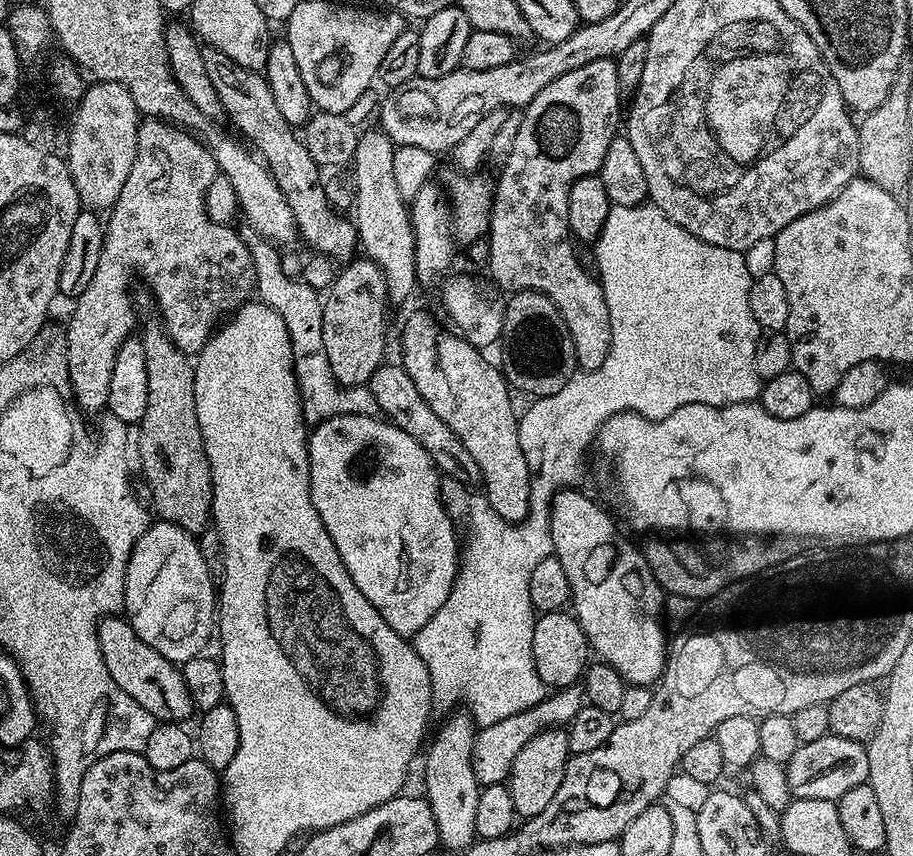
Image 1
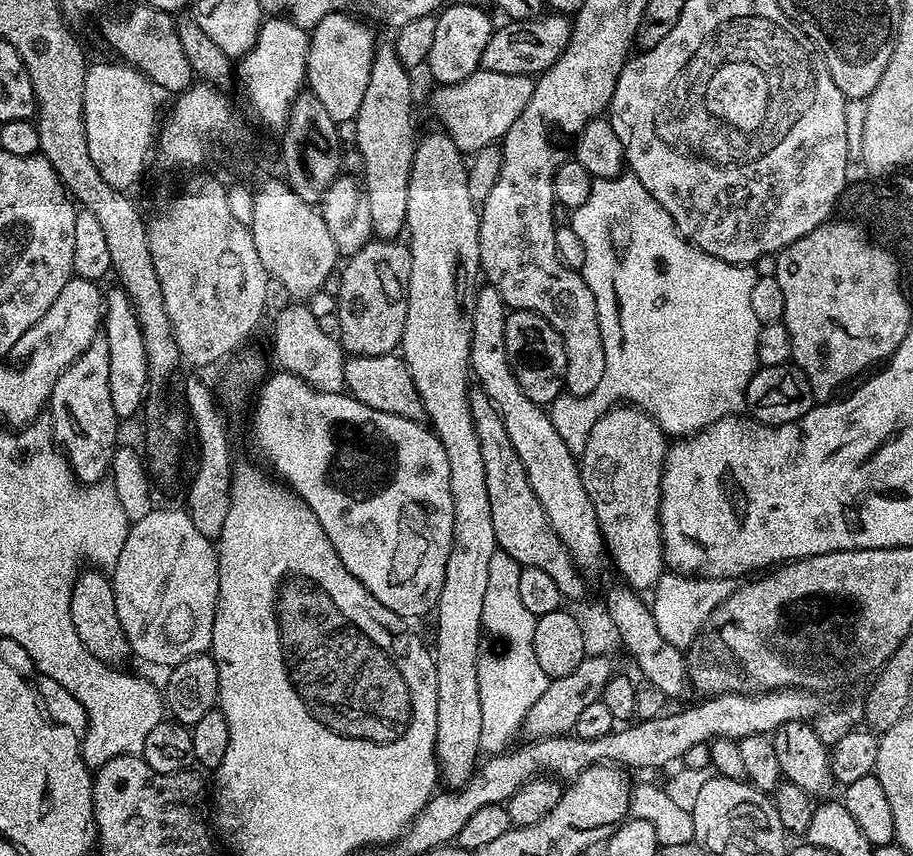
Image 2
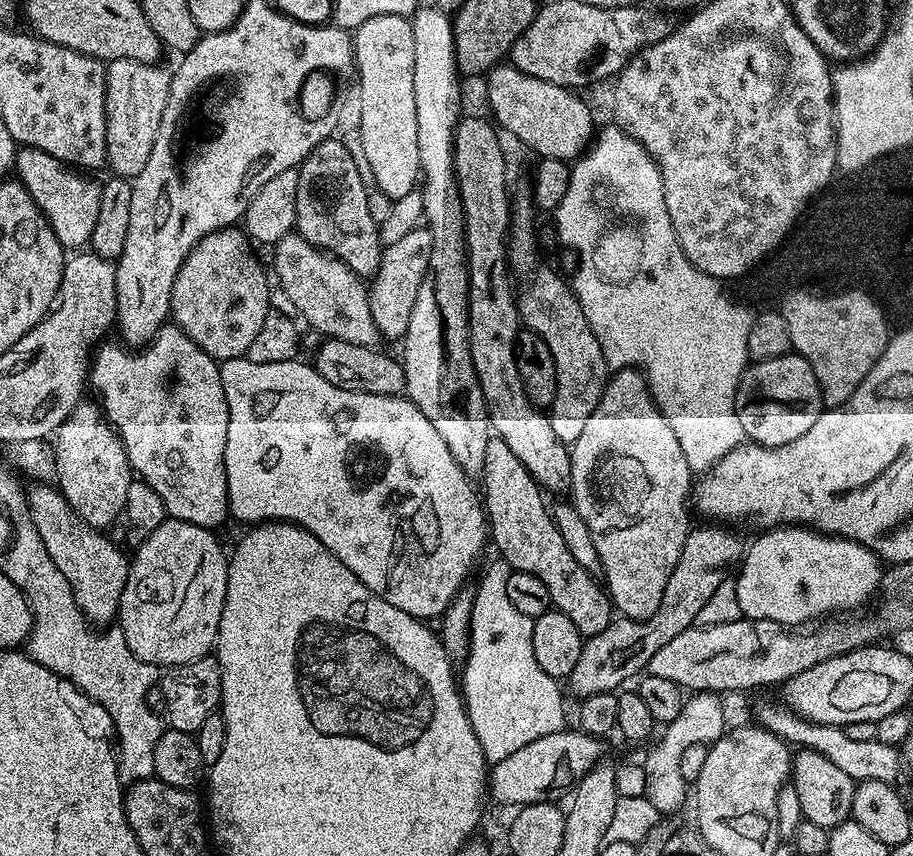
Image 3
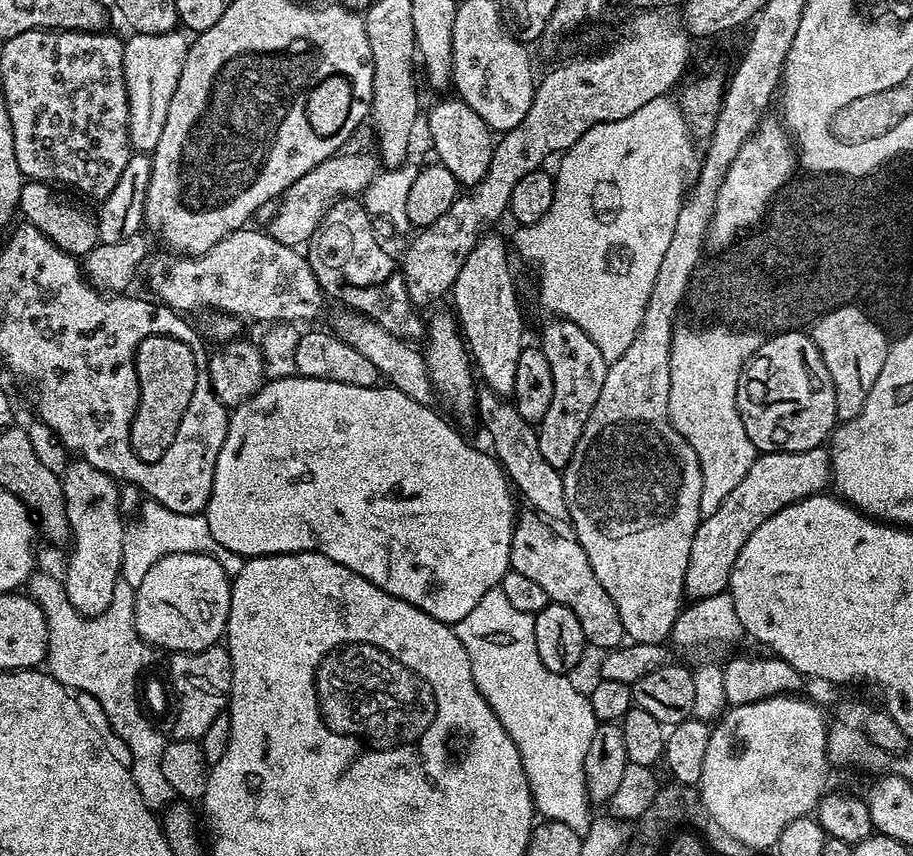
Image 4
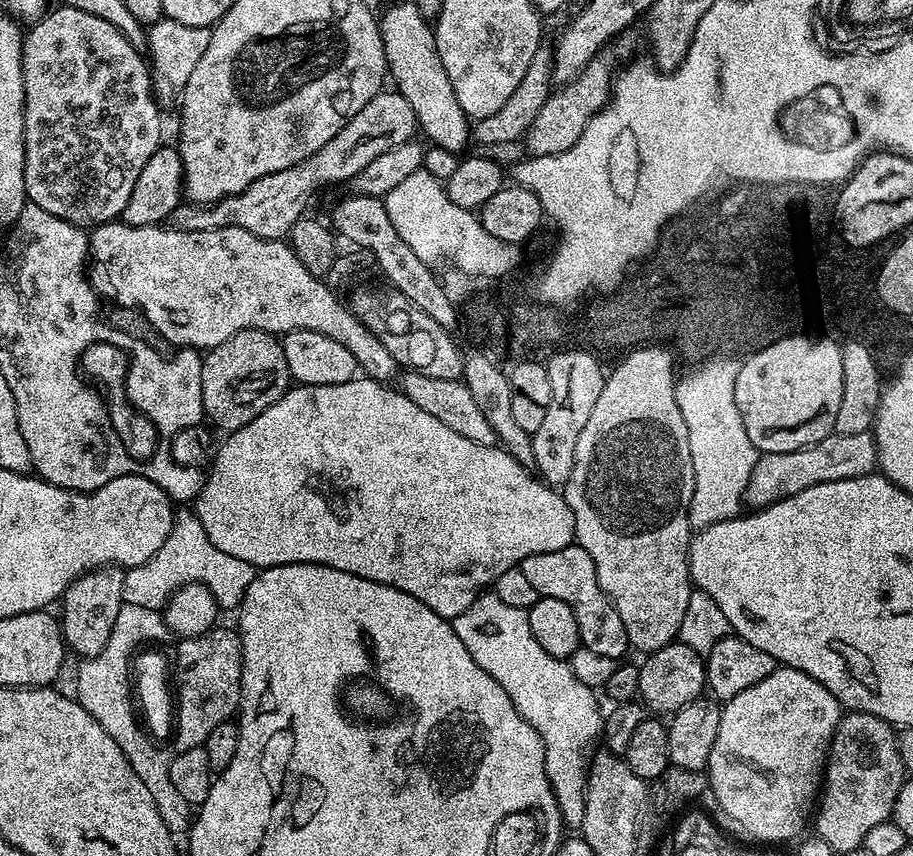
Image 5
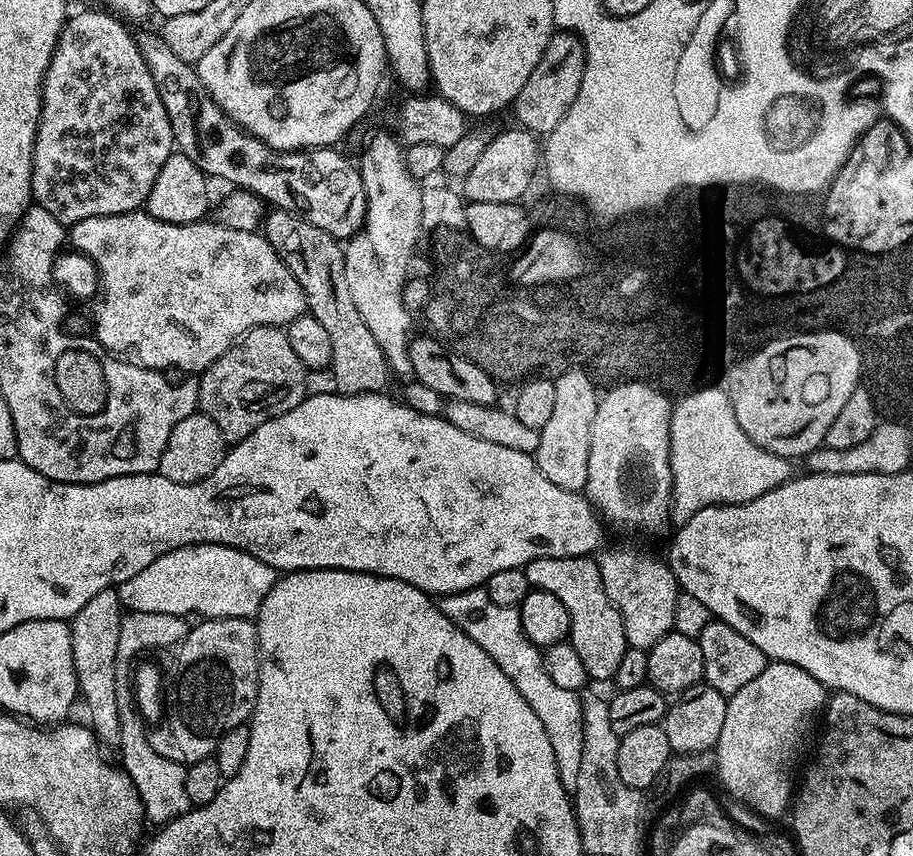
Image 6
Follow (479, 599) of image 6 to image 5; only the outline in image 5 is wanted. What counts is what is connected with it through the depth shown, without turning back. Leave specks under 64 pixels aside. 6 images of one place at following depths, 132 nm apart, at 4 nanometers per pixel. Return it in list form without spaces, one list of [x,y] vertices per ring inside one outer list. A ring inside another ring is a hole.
[[[494,594],[480,595],[450,623],[454,634],[462,638],[462,646],[470,650],[470,658],[510,694],[518,714],[538,730],[544,743],[546,774],[556,795],[561,821],[572,830],[579,829],[582,814],[586,814],[584,787],[594,755],[592,743],[602,736],[602,708],[600,712],[597,693],[574,678],[567,660],[554,658],[538,646],[525,609],[509,606]]]

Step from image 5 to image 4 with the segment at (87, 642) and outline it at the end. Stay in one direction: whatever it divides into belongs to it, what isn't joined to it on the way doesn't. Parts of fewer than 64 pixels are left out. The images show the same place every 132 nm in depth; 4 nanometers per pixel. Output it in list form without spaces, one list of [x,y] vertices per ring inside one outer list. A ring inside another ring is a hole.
[[[83,458],[73,459],[73,464],[65,472],[62,472],[64,482],[64,501],[66,502],[66,518],[72,531],[70,537],[70,549],[72,553],[68,556],[68,569],[62,575],[64,593],[67,594],[69,602],[78,610],[78,614],[89,618],[100,618],[104,612],[113,607],[118,599],[116,587],[121,587],[122,577],[120,567],[122,566],[122,550],[124,549],[124,526],[120,511],[121,485],[117,477],[107,476],[102,470],[98,470],[86,462]]]

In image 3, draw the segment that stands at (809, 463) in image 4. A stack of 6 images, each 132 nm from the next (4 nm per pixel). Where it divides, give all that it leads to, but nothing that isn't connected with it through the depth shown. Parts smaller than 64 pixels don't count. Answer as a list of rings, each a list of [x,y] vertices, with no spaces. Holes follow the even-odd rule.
[[[693,527],[689,531],[678,558],[678,566],[674,566],[674,574],[670,574],[670,582],[666,582],[666,590],[662,590],[662,606],[658,606],[650,619],[614,618],[608,623],[606,630],[602,630],[602,634],[594,634],[585,639],[582,654],[578,654],[578,663],[566,677],[569,693],[572,691],[576,698],[583,698],[590,694],[623,689],[627,685],[624,683],[631,676],[639,677],[647,669],[650,658],[654,658],[654,654],[658,654],[658,650],[662,650],[666,642],[678,638],[682,630],[693,627],[699,621],[702,606],[706,606],[714,590],[718,590],[718,586],[729,579],[730,573],[741,563],[746,551],[745,541],[740,541],[732,533],[735,531],[731,527],[708,527],[712,528]]]

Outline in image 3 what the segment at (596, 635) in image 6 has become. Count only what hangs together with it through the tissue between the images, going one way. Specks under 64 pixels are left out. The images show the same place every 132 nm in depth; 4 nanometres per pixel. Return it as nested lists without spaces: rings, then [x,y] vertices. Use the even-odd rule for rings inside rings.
[[[495,434],[489,435],[486,442],[486,466],[482,477],[482,499],[488,518],[490,540],[498,551],[499,559],[507,562],[514,572],[534,574],[546,585],[550,593],[553,609],[564,612],[574,626],[578,626],[580,635],[587,638],[602,634],[606,626],[614,619],[612,599],[608,597],[605,585],[592,576],[582,566],[578,566],[570,554],[558,526],[554,526],[549,505],[544,505],[545,493],[539,484],[522,466],[522,461],[510,451],[510,446],[502,442]]]

